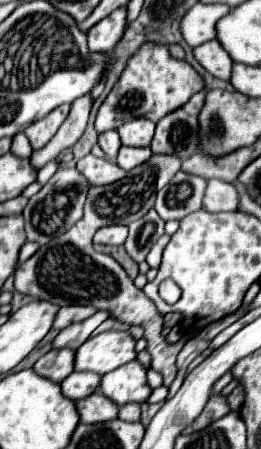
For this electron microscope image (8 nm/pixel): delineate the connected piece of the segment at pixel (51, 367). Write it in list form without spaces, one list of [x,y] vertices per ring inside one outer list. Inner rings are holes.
[[[51,349],[35,363],[35,371],[55,383],[61,383],[69,373],[73,373],[73,353],[75,349]]]

